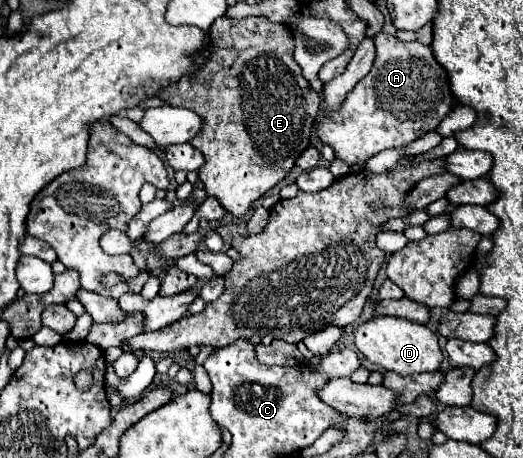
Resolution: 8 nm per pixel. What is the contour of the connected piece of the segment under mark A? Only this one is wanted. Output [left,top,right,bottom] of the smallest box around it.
[316,32,454,166]

